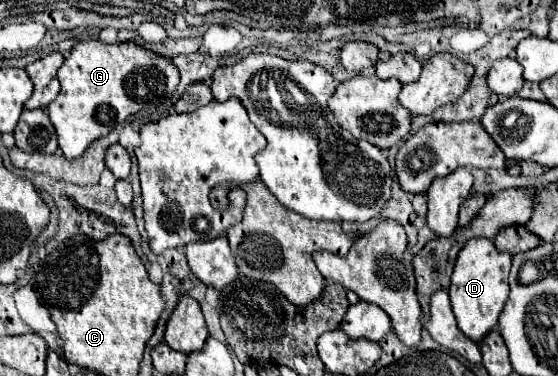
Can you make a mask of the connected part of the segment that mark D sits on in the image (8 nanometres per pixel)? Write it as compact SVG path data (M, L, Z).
M484 237L470 239L458 253L448 293L460 331L476 343L480 343L496 327L500 311L508 299L510 261L512 257L508 253L500 253L492 239Z

